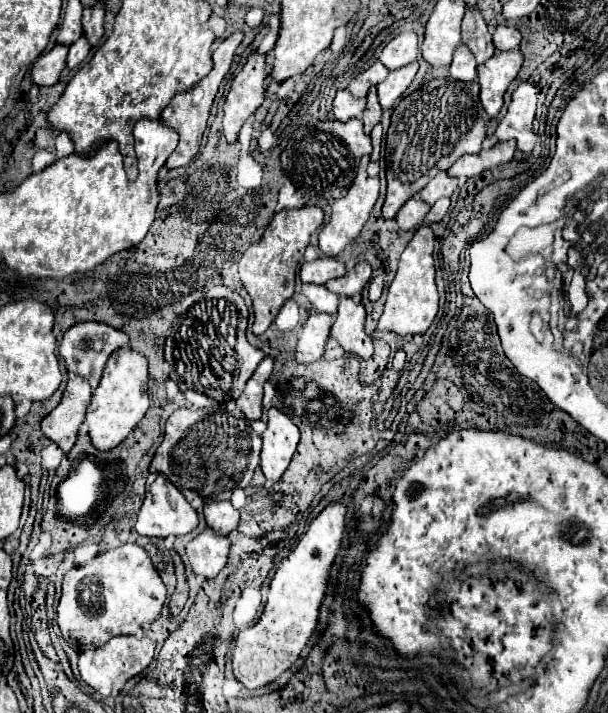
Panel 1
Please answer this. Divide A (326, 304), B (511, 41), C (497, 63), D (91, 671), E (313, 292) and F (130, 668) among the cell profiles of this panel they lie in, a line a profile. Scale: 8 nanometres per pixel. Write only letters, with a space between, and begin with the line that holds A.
A E
B
C
D F

